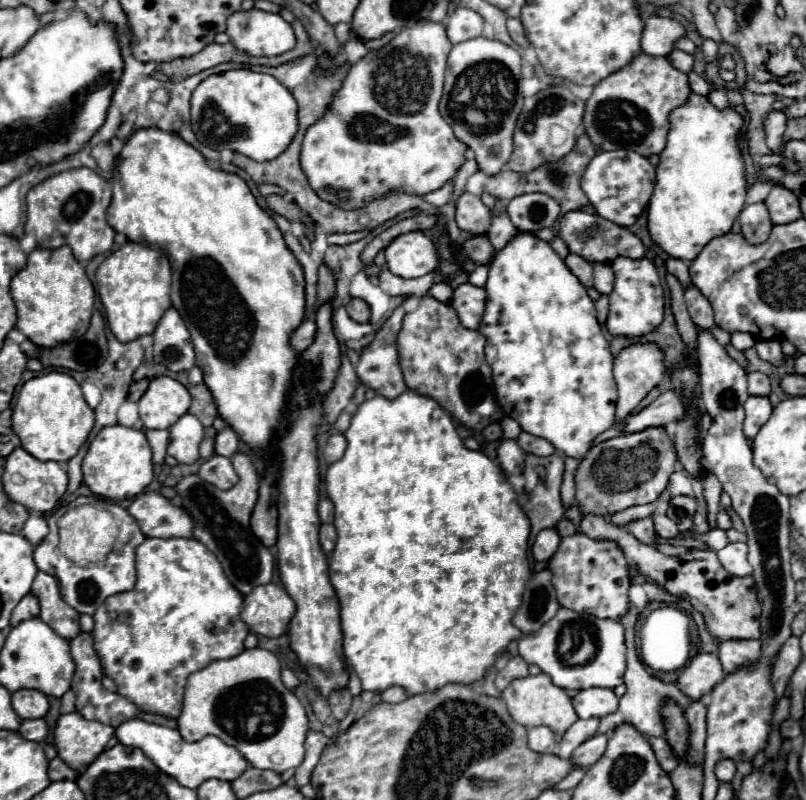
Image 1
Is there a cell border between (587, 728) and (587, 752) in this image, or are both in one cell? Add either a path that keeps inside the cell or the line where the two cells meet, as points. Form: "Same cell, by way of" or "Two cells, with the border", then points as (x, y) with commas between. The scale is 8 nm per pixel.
Two cells, with the border (570, 758), (570, 755), (572, 755), (572, 753), (582, 743), (585, 743), (588, 739), (590, 739), (590, 737), (594, 737), (594, 735), (597, 734)

